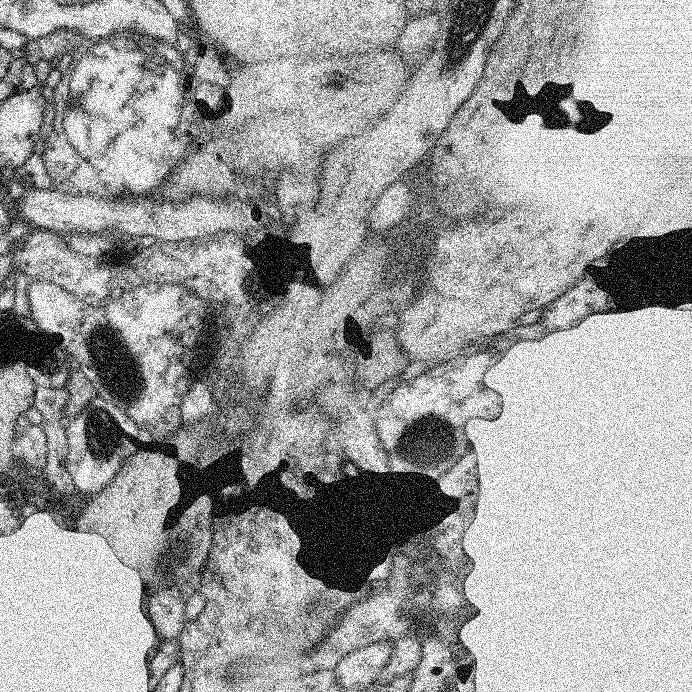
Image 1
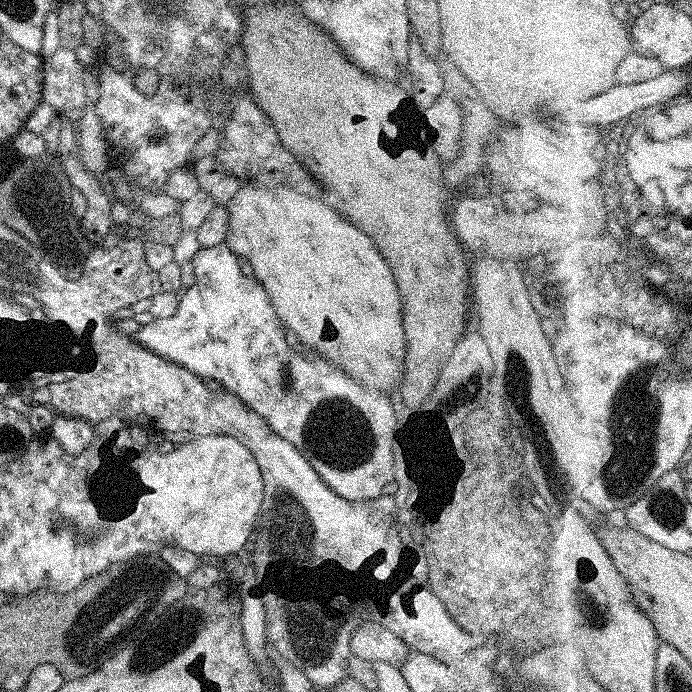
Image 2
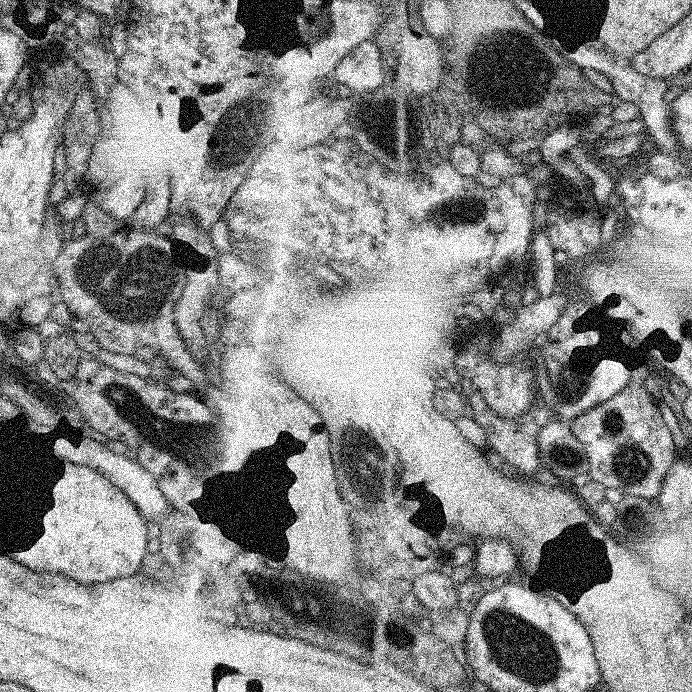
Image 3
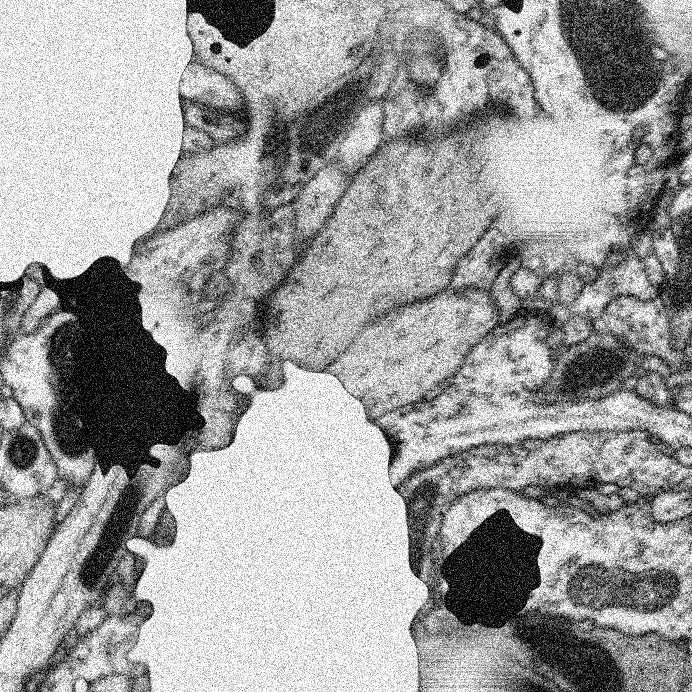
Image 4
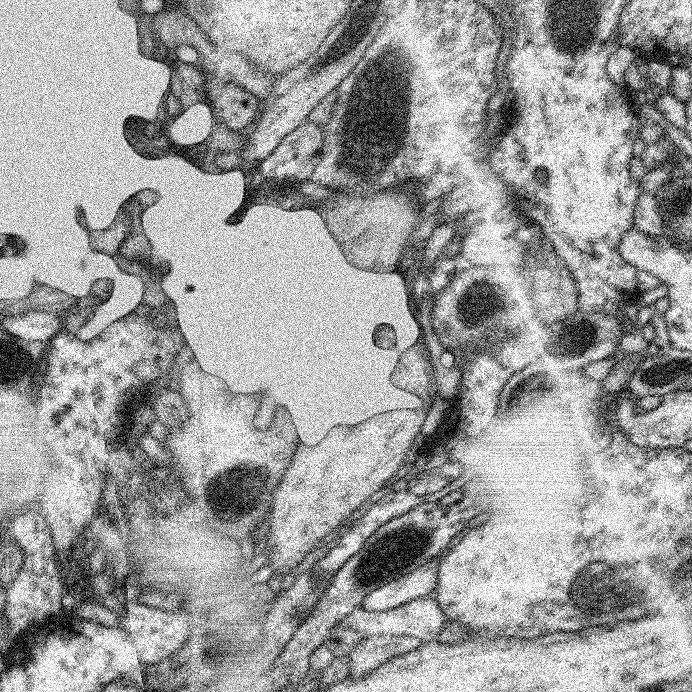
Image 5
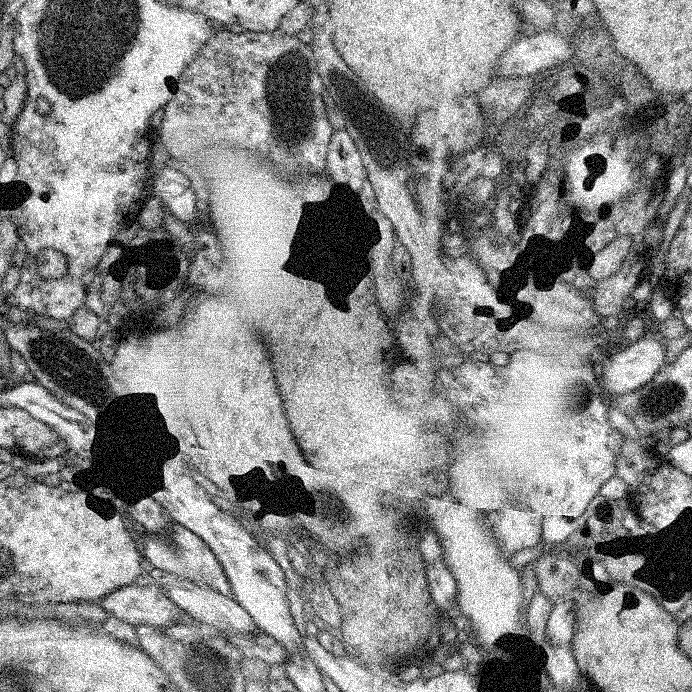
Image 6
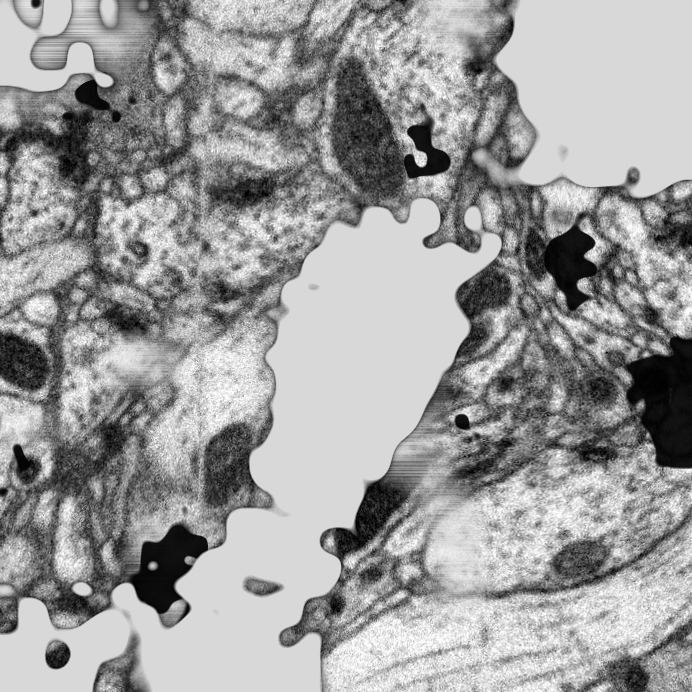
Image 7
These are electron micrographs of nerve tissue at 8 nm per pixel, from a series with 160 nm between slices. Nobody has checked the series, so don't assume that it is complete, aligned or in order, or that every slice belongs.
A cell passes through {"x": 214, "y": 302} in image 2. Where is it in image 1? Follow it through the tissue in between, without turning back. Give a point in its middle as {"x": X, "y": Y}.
{"x": 431, "y": 421}

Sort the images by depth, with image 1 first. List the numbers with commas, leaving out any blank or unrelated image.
1, 2, 4, 6, 5, 7, 3

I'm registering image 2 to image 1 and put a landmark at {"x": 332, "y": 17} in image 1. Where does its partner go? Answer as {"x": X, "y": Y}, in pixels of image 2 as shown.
{"x": 505, "y": 67}

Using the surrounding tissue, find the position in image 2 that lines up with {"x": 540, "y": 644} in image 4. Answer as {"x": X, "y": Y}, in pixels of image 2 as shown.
{"x": 138, "y": 604}

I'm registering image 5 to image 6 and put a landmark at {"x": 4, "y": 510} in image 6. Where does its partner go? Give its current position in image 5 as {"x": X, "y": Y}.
{"x": 589, "y": 515}

